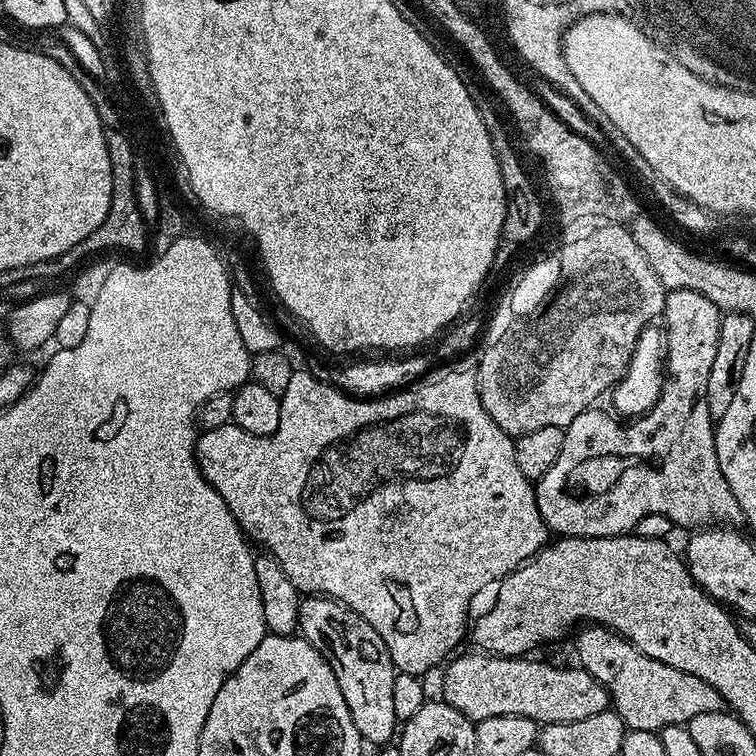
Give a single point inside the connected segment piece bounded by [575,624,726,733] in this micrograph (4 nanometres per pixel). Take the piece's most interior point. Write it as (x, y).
(648, 695)

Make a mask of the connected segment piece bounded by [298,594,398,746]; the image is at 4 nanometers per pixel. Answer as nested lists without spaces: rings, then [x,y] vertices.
[[[308,594],[300,602],[298,632],[329,663],[361,739],[369,745],[387,745],[398,732],[394,714],[394,678],[397,671],[386,642],[378,638],[378,630],[340,601],[331,600],[329,596]]]

